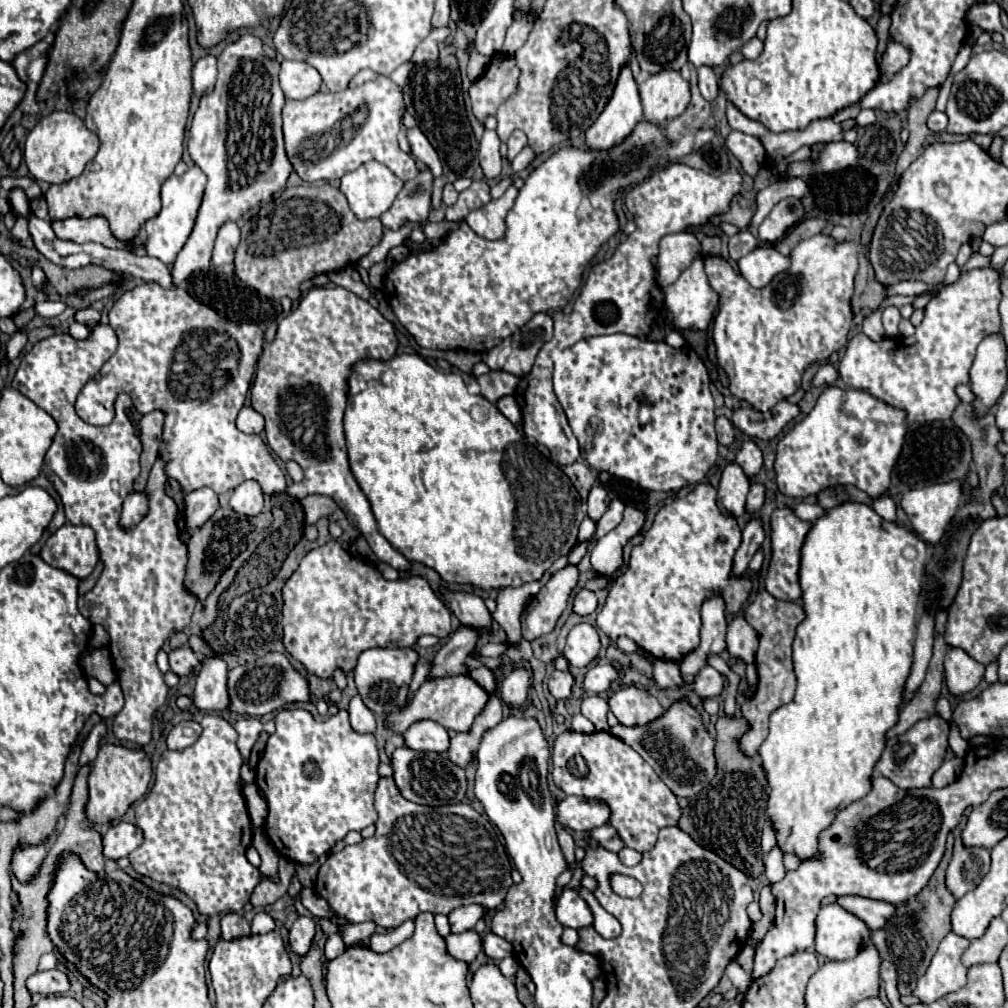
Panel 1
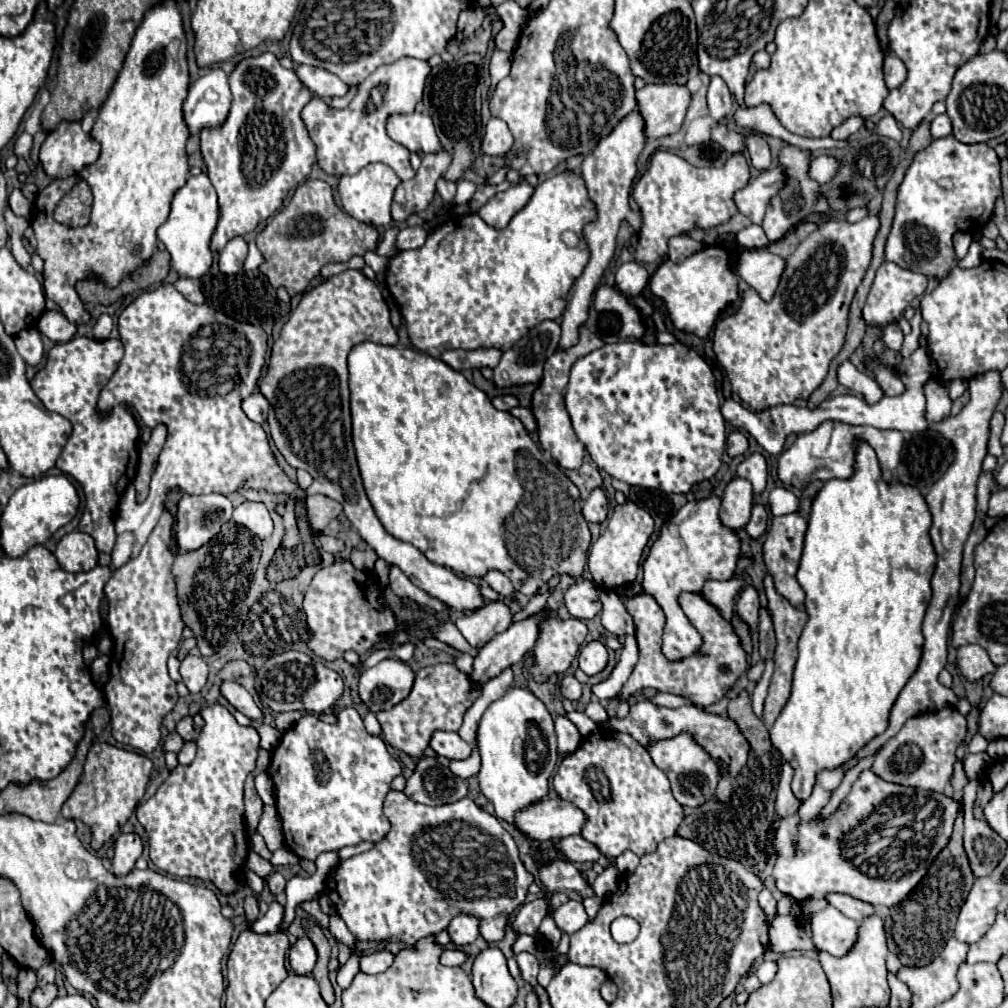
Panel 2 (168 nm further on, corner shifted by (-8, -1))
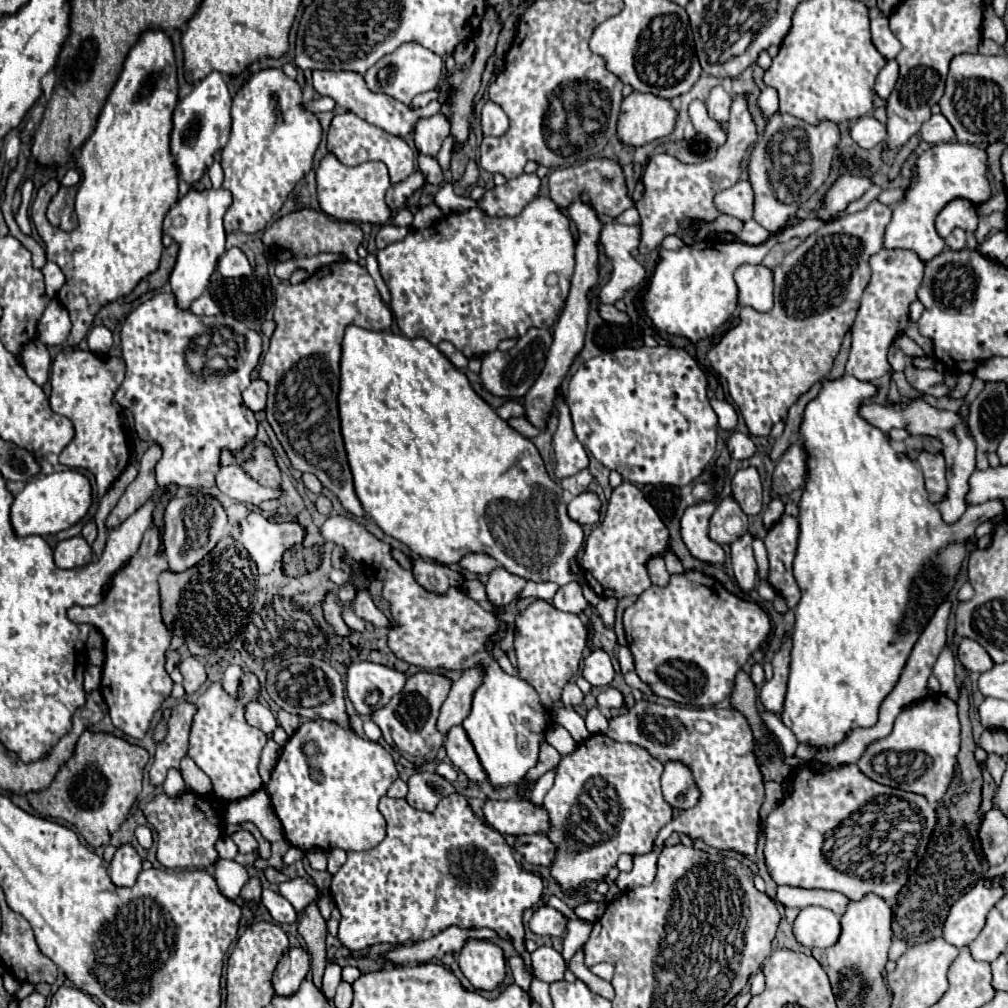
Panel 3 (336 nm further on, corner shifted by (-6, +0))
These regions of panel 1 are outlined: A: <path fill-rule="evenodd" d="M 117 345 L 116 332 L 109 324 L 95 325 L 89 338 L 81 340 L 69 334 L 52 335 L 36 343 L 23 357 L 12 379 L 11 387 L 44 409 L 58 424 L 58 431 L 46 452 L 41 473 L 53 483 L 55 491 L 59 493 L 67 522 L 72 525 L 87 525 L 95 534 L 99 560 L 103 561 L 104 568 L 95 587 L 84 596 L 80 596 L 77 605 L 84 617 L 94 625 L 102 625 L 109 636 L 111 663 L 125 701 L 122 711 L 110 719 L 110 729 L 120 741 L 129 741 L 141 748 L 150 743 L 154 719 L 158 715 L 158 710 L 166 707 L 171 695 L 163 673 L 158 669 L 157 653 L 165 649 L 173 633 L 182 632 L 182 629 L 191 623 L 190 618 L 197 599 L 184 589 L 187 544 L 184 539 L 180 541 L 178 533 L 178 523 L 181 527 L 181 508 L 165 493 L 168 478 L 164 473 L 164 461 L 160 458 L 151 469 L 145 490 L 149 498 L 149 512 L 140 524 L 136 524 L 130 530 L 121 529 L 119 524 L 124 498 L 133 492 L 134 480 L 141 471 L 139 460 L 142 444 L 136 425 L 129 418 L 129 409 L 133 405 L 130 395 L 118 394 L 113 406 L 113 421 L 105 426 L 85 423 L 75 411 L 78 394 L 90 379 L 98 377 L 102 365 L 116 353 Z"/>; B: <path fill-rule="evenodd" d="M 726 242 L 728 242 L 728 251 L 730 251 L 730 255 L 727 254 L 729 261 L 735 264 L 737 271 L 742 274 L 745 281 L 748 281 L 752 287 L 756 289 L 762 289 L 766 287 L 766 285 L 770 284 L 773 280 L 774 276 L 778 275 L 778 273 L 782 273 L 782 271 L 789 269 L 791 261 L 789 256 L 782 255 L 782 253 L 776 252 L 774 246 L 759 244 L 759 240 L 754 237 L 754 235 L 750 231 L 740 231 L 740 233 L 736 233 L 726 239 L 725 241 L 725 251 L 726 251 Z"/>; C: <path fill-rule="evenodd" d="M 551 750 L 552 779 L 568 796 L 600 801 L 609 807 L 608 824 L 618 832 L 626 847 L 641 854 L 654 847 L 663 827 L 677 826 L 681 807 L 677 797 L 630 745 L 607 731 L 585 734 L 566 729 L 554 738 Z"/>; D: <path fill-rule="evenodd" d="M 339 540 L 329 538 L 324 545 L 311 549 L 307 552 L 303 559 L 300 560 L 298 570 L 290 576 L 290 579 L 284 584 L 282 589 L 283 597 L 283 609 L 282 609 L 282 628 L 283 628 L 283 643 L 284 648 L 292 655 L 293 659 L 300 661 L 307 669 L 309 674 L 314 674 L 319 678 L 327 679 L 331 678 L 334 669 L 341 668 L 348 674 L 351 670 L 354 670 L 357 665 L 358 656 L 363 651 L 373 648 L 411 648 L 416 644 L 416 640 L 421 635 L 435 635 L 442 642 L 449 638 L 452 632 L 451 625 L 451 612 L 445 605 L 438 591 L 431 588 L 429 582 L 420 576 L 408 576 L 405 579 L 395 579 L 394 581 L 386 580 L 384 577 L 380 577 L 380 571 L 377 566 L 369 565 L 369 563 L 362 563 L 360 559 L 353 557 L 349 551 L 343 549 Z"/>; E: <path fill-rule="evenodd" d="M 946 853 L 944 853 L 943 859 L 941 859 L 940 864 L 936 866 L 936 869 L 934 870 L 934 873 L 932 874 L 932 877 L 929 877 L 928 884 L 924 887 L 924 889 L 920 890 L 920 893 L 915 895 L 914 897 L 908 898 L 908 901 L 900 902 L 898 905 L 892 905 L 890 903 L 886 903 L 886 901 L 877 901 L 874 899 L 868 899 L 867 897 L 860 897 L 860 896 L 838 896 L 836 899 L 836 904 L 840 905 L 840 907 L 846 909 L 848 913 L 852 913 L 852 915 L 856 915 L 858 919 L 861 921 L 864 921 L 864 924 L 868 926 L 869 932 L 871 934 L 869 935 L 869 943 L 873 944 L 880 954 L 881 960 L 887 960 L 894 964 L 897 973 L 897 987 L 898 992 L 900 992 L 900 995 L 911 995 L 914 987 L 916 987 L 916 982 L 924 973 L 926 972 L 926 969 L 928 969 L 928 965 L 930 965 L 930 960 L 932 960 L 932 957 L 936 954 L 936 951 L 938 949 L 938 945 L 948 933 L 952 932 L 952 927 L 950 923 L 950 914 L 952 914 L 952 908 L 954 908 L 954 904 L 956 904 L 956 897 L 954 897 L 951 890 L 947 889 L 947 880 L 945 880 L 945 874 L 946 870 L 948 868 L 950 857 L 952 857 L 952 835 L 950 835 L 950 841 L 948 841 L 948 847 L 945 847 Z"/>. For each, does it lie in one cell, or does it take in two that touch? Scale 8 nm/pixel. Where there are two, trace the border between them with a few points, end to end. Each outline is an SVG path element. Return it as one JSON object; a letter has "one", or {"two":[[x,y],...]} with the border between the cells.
{"A":"one","B":{"two":[[760,245],[744,254],[735,264]]},"C":"one","D":"one","E":{"two":[[895,906],[887,922],[871,932]]}}

